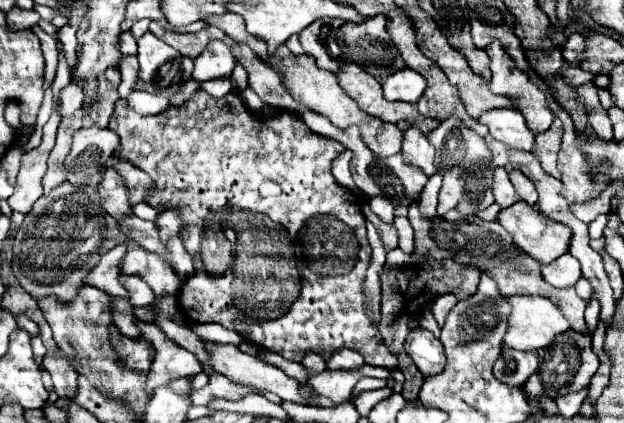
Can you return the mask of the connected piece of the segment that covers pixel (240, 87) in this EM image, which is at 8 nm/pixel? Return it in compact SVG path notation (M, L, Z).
M236 65L236 67L234 67L234 73L232 73L230 81L232 81L232 85L234 85L234 91L236 91L236 93L240 93L240 91L244 91L244 89L246 89L248 81L246 81L246 71L244 71L244 67L242 67L242 65Z

